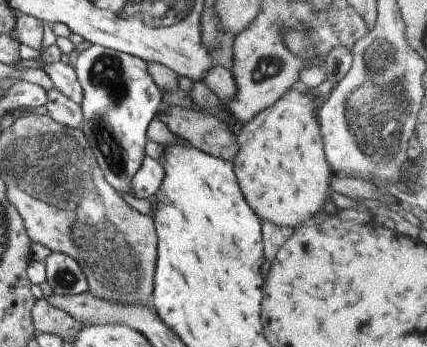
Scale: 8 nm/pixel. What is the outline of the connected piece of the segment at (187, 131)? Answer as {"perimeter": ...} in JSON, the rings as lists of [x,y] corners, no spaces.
{"perimeter":[[[167,105],[166,109],[167,112],[158,115],[158,119],[180,140],[187,141],[206,154],[227,161],[238,154],[237,136],[228,129],[224,121],[202,111]]]}

